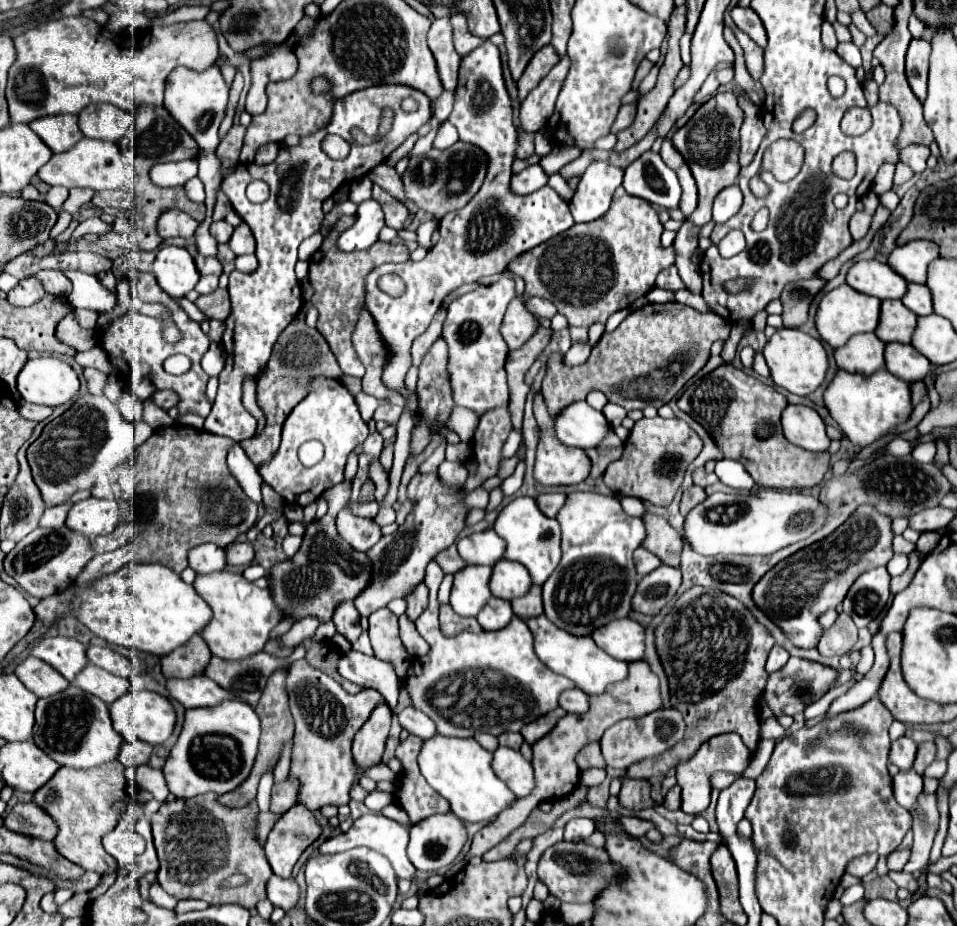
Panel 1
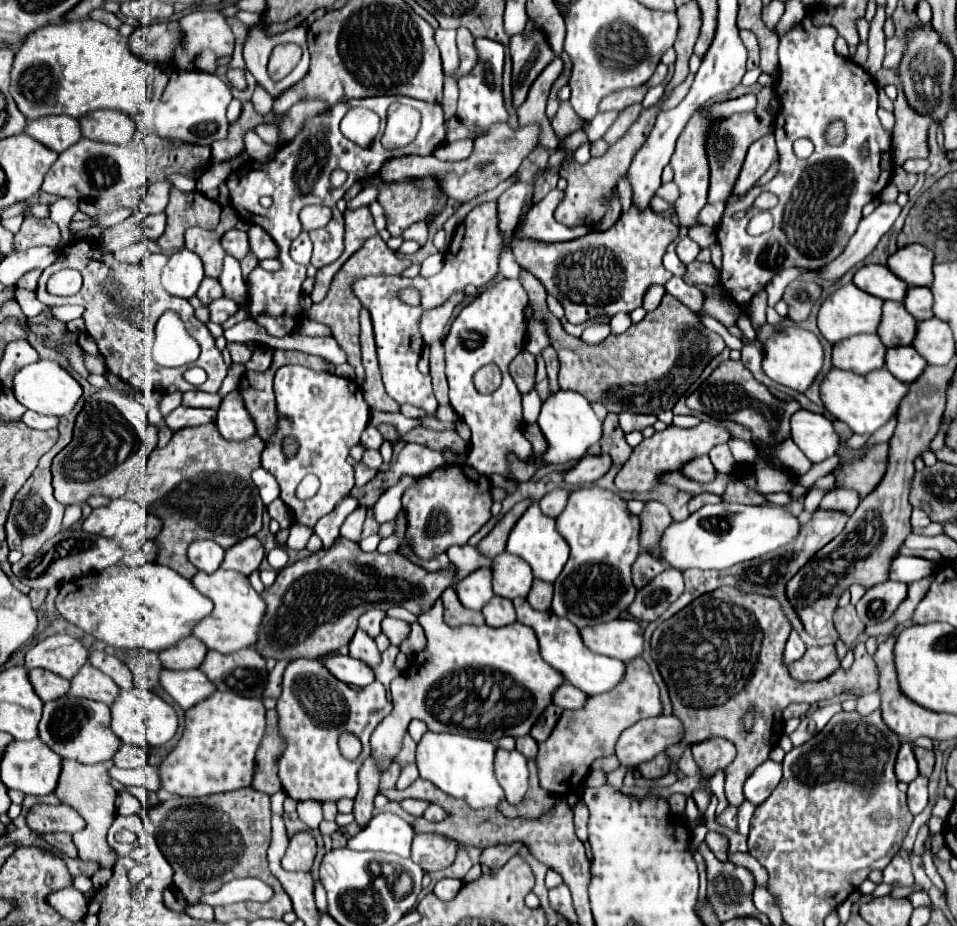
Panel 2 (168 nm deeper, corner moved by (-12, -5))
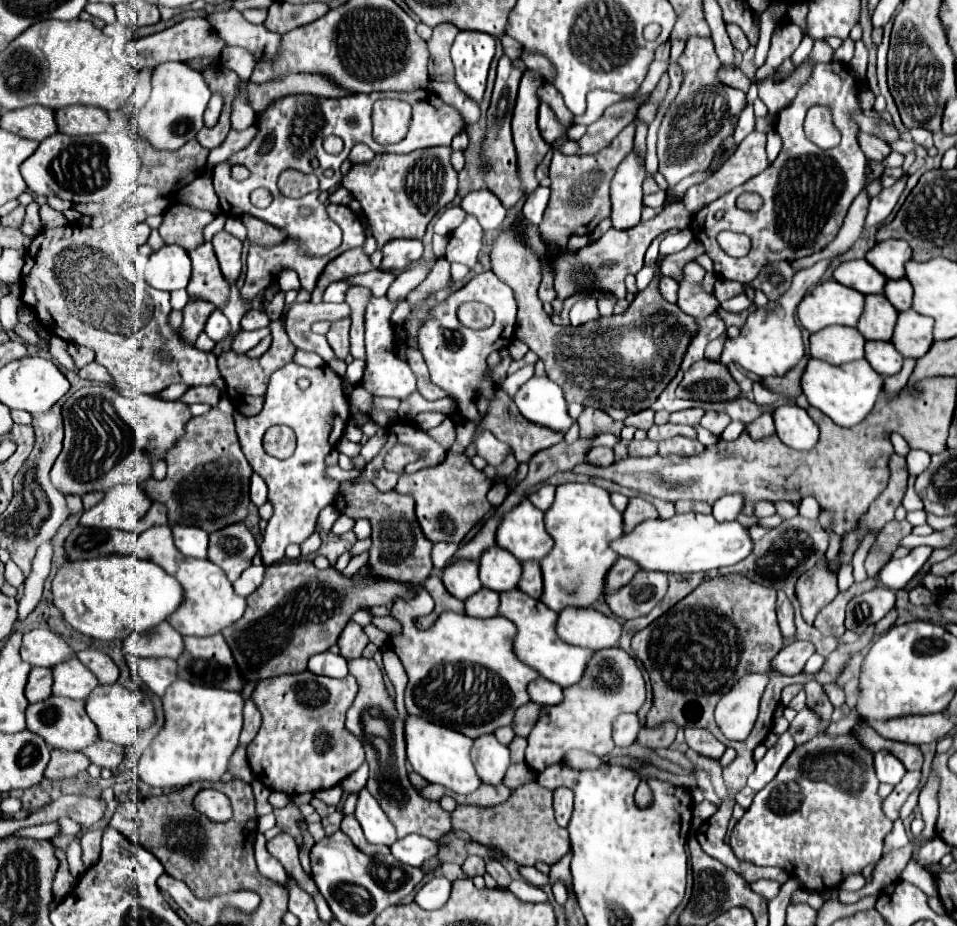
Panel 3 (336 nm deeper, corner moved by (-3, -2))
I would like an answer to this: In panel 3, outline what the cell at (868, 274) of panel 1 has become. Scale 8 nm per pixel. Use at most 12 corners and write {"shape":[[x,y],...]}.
{"shape":[[867,260],[841,262],[833,278],[861,294],[883,294],[887,278]]}

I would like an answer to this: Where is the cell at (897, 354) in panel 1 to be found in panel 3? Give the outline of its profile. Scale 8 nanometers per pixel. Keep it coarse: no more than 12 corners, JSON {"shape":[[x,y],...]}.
{"shape":[[869,340],[865,358],[881,376],[893,376],[903,356],[891,342]]}

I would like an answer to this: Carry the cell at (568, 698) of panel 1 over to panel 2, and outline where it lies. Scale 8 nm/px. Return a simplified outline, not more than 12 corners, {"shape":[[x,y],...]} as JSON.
{"shape":[[570,683],[552,693],[552,703],[564,709],[580,709],[586,695]]}

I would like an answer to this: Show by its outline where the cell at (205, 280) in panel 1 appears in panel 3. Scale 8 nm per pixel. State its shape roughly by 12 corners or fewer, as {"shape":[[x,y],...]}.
{"shape":[[221,310],[207,318],[205,332],[215,342],[229,334],[229,320]]}

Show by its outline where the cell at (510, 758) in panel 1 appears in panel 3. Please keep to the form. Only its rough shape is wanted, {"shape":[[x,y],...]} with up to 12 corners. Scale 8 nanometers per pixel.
{"shape":[[493,734],[475,738],[471,758],[479,778],[501,784],[509,748]]}

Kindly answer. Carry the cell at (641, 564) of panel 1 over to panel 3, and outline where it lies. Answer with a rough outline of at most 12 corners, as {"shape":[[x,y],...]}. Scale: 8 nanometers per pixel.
{"shape":[[619,558],[607,574],[607,592],[631,582],[639,564]]}

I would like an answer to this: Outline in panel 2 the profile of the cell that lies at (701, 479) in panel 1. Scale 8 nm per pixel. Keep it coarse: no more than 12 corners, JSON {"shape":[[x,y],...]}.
{"shape":[[708,455],[690,459],[680,471],[700,483],[716,473]]}

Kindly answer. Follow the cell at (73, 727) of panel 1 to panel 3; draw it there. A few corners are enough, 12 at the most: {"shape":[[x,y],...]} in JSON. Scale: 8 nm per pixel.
{"shape":[[49,696],[27,708],[27,728],[51,748],[99,740],[85,700]]}

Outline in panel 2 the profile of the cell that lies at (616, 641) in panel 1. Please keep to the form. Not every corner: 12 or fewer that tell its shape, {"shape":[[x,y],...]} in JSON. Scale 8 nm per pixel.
{"shape":[[614,619],[580,629],[594,653],[620,661],[642,653],[642,627]]}

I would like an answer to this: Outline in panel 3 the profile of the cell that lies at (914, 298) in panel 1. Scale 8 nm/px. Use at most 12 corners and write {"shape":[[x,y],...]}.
{"shape":[[907,278],[887,280],[885,296],[899,310],[909,310],[913,286]]}

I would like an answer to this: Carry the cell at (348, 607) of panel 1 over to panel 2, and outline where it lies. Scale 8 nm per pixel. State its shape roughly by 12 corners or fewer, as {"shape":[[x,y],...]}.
{"shape":[[356,631],[350,643],[350,655],[376,669],[380,651],[374,639]]}

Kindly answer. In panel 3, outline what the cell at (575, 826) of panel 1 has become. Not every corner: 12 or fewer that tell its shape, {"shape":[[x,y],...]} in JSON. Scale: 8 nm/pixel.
{"shape":[[557,788],[555,818],[567,828],[573,812],[573,792]]}

